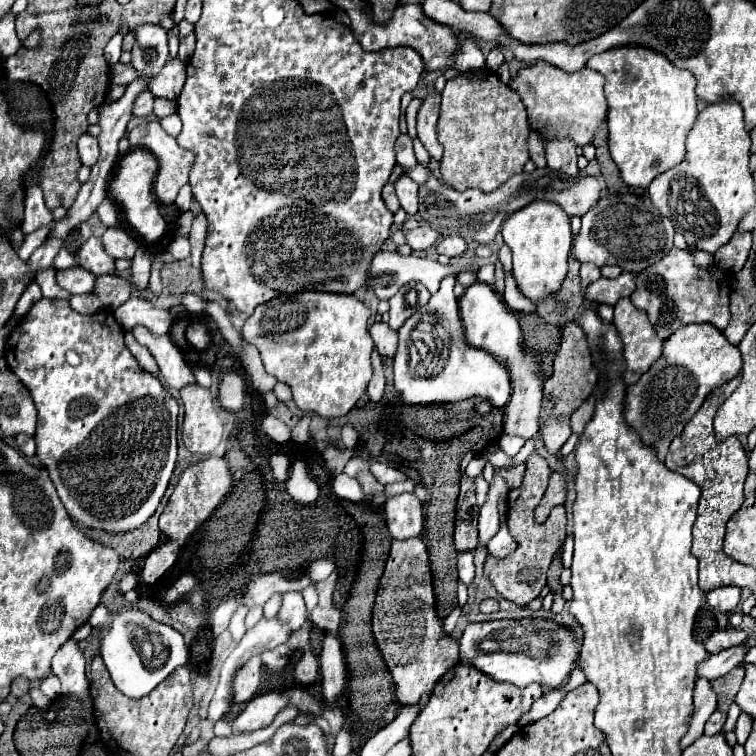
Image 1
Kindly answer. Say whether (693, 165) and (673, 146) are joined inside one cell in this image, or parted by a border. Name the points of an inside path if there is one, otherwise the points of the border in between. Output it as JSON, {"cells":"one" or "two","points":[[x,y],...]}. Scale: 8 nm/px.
{"cells":"two","points":[[646,191],[649,185],[661,173],[676,167],[686,159],[686,138],[695,124],[698,113]]}

